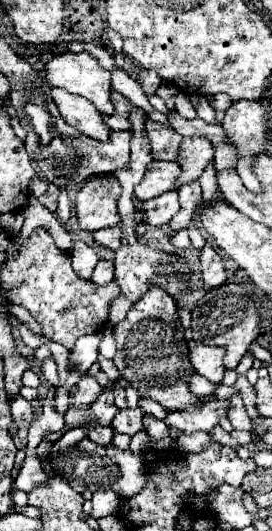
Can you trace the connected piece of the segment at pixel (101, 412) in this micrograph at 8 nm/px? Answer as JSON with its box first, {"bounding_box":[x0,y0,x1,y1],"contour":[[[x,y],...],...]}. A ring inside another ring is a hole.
{"bounding_box":[89,394,117,426],"contour":[[[103,394],[100,395],[99,399],[89,409],[90,414],[96,416],[99,424],[102,426],[109,426],[117,411],[116,405],[106,403]]]}

